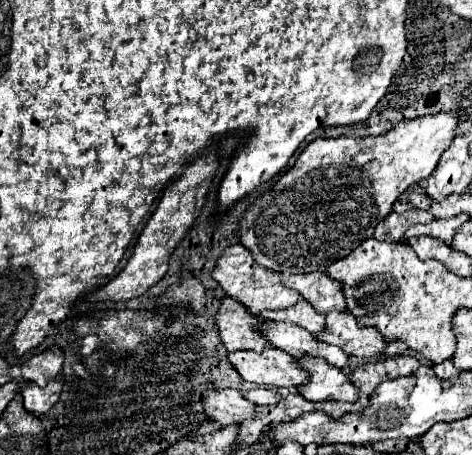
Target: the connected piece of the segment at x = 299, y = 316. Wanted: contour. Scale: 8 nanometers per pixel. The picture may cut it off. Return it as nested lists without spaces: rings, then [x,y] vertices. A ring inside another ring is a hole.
[[[298,300],[296,306],[290,308],[280,308],[280,310],[264,310],[262,316],[266,320],[278,320],[278,322],[292,322],[300,328],[306,328],[308,332],[316,332],[320,330],[320,326],[324,326],[324,316],[318,314],[308,302]]]

